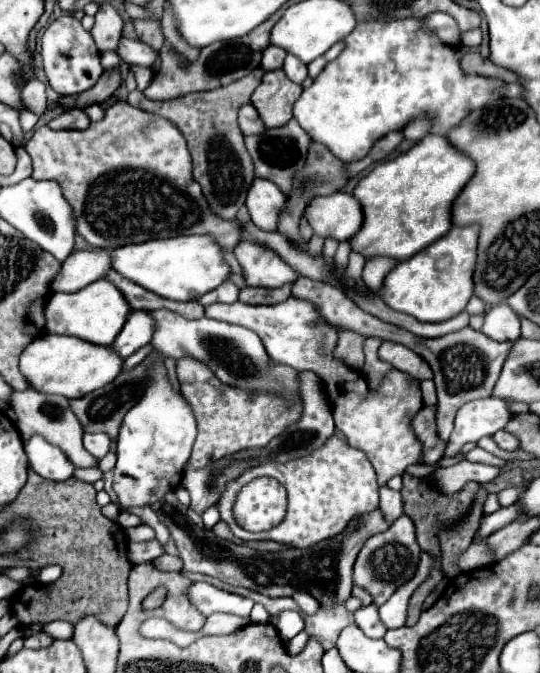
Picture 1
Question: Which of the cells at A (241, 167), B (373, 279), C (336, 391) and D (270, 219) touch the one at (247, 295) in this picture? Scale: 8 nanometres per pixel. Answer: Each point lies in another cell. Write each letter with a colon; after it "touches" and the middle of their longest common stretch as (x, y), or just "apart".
A: apart
B: apart
C: touches (263, 304)
D: apart

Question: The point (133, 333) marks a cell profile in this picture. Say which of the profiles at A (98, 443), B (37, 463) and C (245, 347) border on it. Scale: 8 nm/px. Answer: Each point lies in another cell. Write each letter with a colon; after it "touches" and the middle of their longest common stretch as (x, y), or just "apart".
A: apart
B: apart
C: touches (153, 327)

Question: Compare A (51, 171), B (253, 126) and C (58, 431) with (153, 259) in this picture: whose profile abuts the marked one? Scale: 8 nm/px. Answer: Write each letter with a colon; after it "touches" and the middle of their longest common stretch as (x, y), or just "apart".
A: touches (171, 237)
B: apart
C: apart

